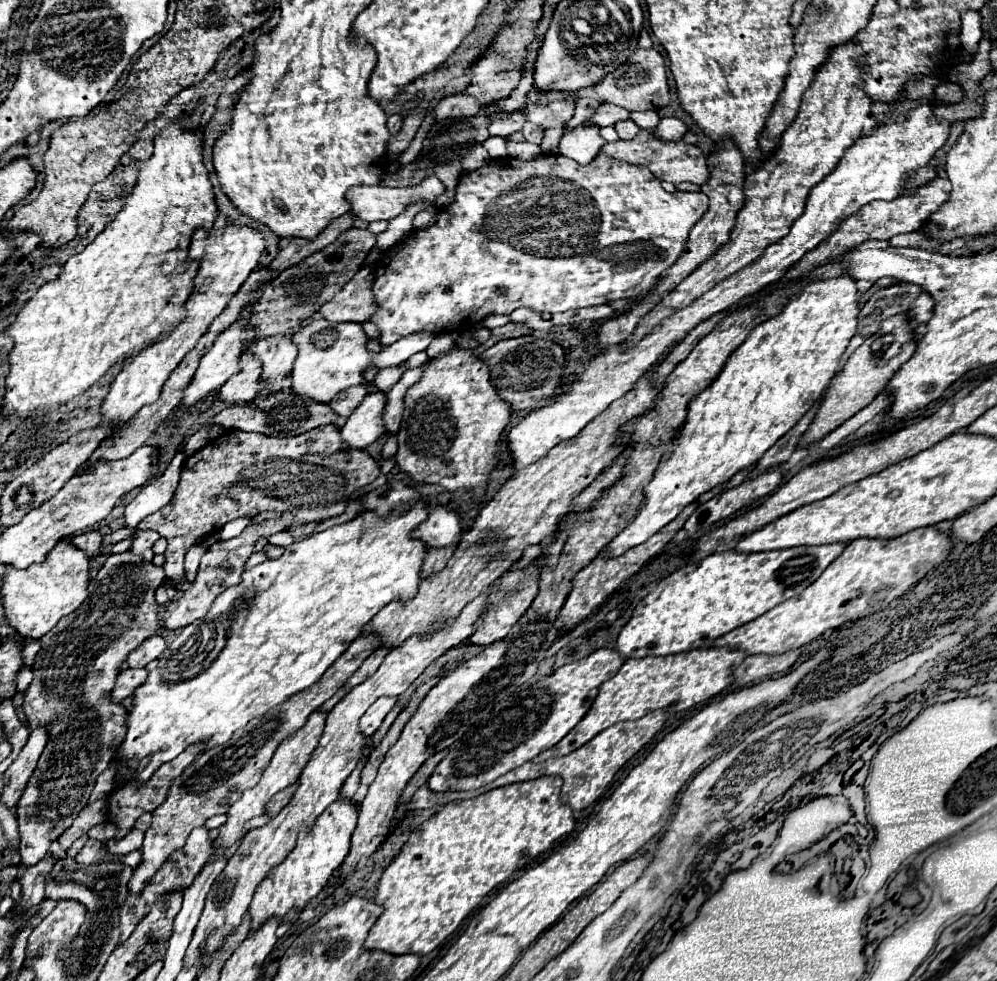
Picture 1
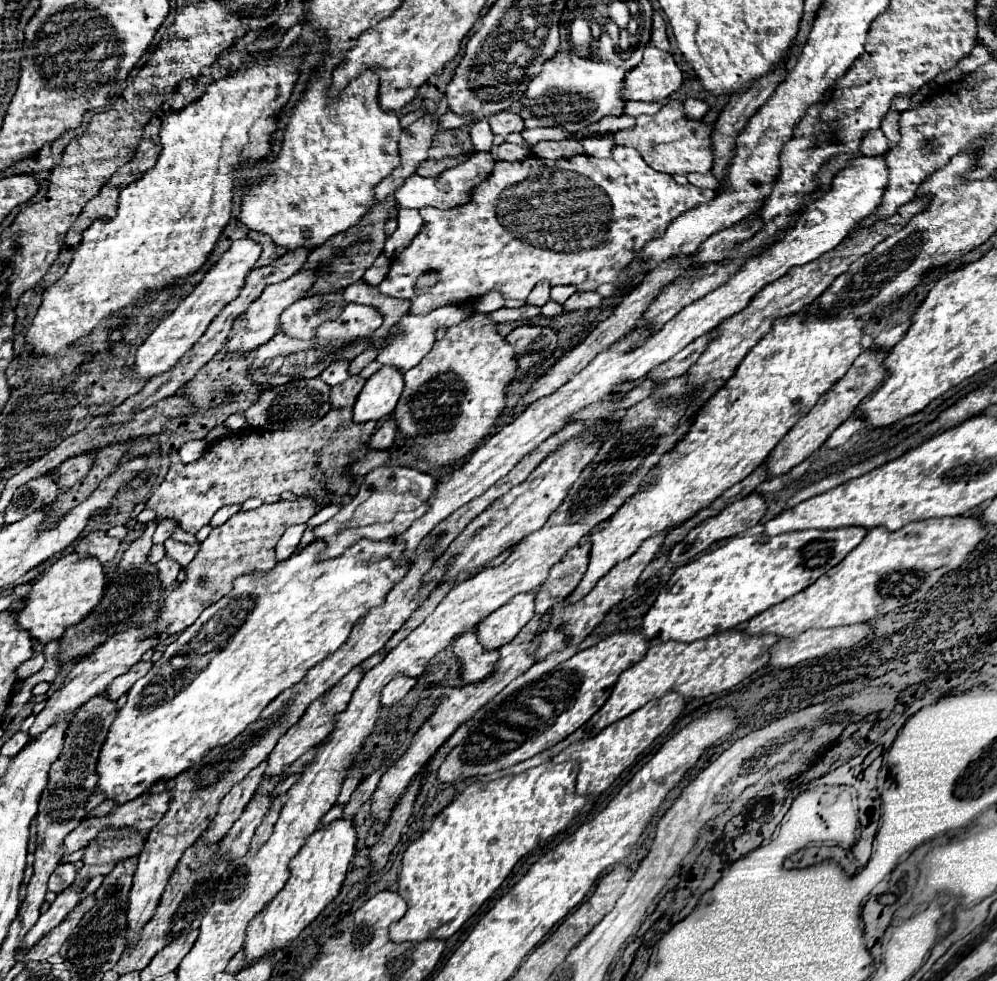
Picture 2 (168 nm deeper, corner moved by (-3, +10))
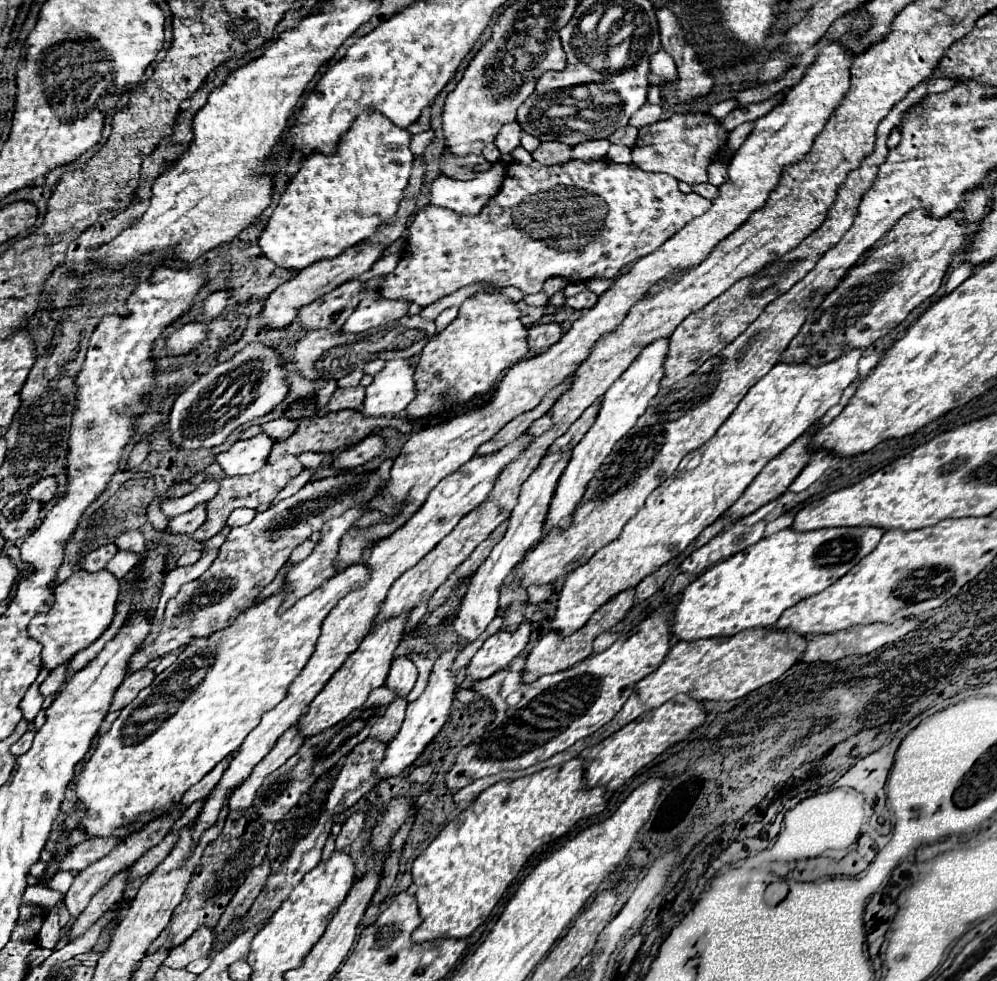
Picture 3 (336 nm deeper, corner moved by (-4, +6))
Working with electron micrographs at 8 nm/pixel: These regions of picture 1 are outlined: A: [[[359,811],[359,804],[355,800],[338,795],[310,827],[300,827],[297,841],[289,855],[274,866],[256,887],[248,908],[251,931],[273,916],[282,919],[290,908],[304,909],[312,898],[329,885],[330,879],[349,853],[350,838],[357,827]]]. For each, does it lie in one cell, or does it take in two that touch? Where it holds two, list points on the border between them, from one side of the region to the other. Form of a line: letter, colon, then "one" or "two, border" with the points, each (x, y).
A: one

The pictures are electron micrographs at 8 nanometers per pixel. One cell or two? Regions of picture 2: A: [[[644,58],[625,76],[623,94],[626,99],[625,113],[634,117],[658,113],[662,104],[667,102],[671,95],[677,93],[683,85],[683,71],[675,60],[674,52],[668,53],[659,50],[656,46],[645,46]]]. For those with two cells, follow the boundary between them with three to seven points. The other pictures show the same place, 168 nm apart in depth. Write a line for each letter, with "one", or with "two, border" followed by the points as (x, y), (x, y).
A: two, border (626, 101), (658, 101), (661, 104)

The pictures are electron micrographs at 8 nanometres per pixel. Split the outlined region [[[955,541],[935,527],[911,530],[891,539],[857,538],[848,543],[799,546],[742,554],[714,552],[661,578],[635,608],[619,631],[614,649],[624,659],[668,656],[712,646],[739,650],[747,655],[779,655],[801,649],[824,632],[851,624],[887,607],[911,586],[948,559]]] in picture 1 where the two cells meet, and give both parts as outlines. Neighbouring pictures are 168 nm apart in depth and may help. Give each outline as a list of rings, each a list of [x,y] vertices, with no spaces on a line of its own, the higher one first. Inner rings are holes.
[[[932,526],[917,528],[891,539],[857,538],[857,540],[852,540],[846,543],[843,552],[823,570],[813,584],[806,586],[801,594],[775,606],[762,617],[739,626],[738,629],[730,630],[723,637],[714,640],[712,646],[727,646],[731,650],[739,650],[747,655],[779,655],[789,650],[801,649],[802,646],[816,640],[828,630],[840,629],[851,624],[852,621],[857,621],[887,607],[892,600],[905,594],[911,586],[926,577],[927,573],[931,573],[938,564],[946,561],[954,544],[955,541],[947,533],[941,533]]]
[[[832,543],[818,546],[799,546],[769,552],[742,554],[727,550],[714,552],[690,562],[673,574],[661,578],[651,588],[647,596],[635,608],[627,624],[619,631],[614,649],[624,659],[668,656],[678,652],[687,652],[695,648],[710,648],[713,641],[723,637],[730,630],[738,629],[748,622],[762,617],[775,606],[789,598],[801,594],[806,586],[813,584],[823,570],[843,552],[846,543]]]

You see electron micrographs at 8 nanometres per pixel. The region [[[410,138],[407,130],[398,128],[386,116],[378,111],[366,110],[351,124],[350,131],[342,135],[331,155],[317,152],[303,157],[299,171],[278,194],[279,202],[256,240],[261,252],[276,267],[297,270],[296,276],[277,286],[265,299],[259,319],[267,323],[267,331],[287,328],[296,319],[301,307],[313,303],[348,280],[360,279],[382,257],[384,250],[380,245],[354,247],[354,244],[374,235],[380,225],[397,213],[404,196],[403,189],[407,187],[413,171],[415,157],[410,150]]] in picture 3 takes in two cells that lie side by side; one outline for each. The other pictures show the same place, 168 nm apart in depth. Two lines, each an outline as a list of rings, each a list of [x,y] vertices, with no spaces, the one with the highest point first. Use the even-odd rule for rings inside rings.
[[[362,111],[331,155],[317,152],[303,157],[299,171],[278,194],[279,202],[256,240],[261,252],[278,268],[303,271],[303,268],[334,258],[374,235],[380,225],[397,213],[404,196],[403,189],[407,187],[415,159],[410,150],[410,138],[407,130],[398,128],[378,111]]]
[[[363,245],[352,247],[334,258],[317,261],[316,264],[303,268],[303,271],[297,271],[287,282],[277,286],[273,292],[266,297],[263,310],[259,314],[259,319],[267,324],[267,331],[283,330],[287,328],[293,320],[296,319],[297,313],[301,307],[313,303],[316,299],[332,292],[335,287],[344,284],[351,279],[360,279],[364,272],[369,271],[373,264],[383,255],[383,248],[380,245]]]

